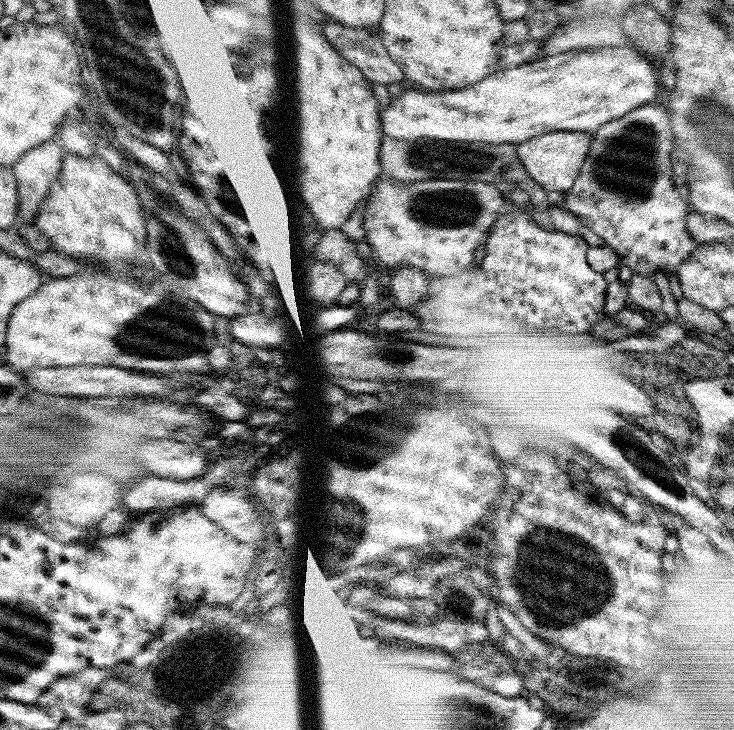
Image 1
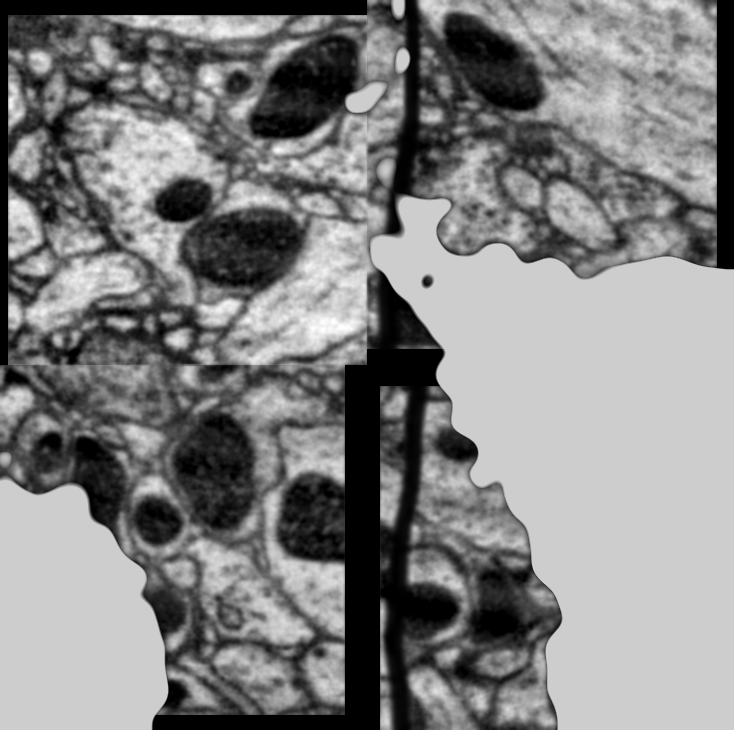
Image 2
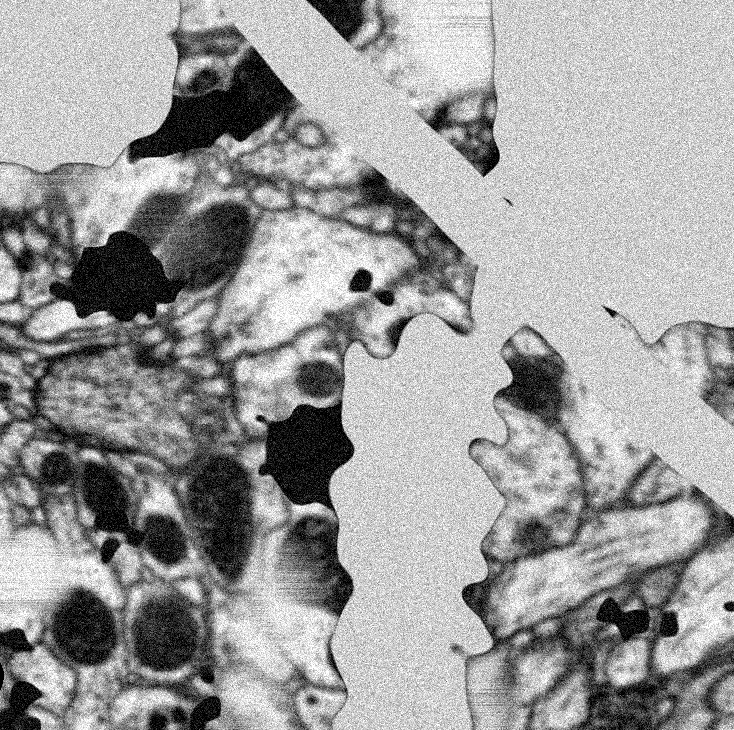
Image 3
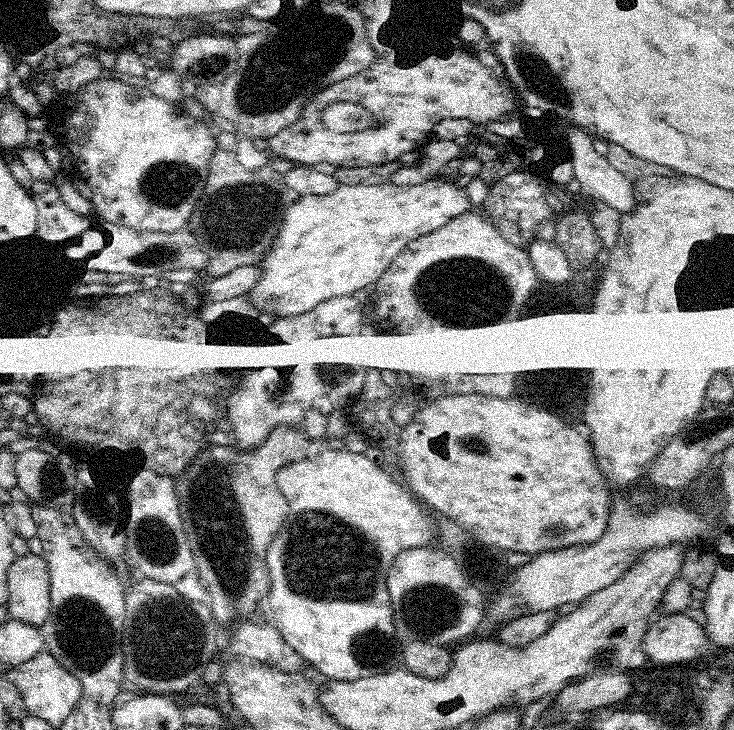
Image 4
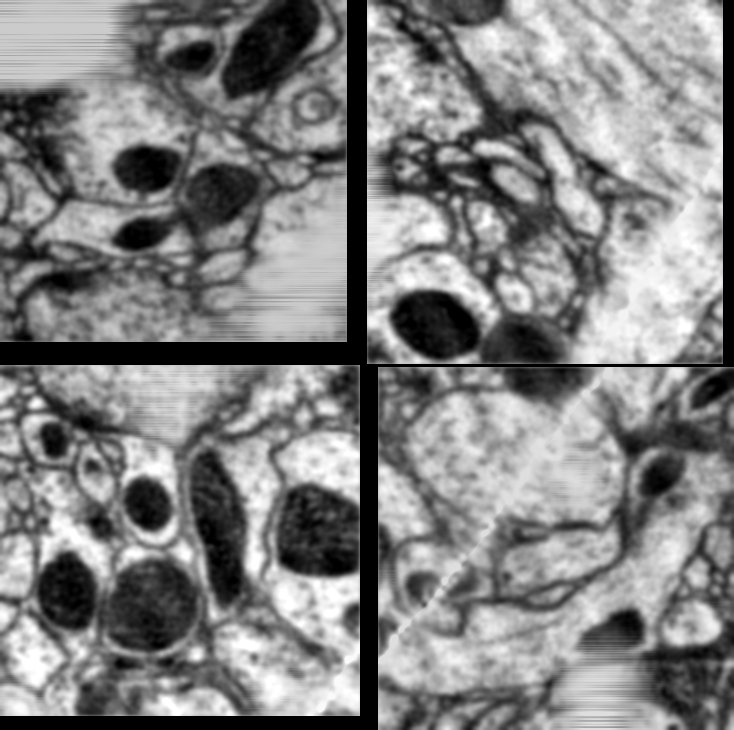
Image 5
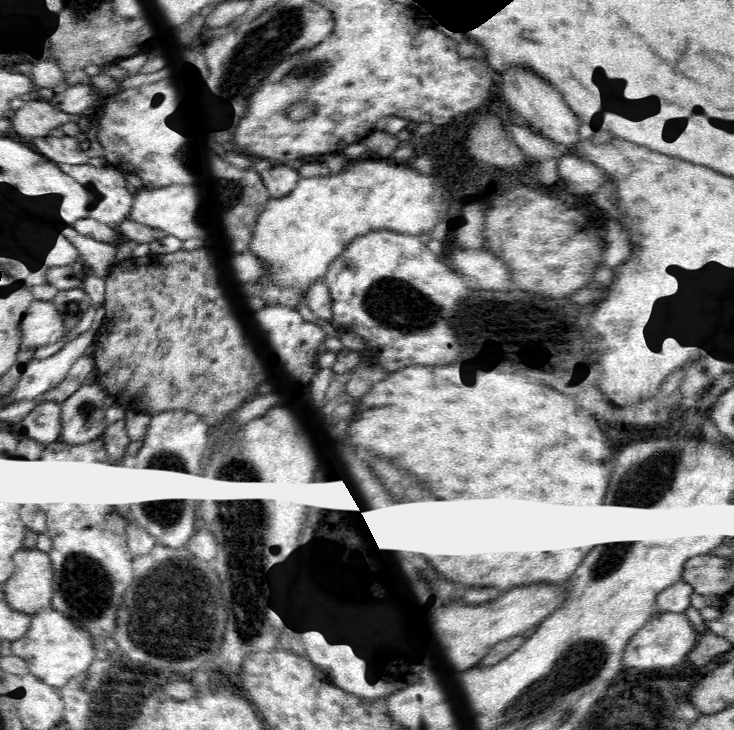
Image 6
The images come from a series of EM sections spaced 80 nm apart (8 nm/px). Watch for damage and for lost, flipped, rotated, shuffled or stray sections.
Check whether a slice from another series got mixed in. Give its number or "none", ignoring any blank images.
1

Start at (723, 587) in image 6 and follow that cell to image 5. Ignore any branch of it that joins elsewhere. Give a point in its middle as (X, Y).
(721, 544)

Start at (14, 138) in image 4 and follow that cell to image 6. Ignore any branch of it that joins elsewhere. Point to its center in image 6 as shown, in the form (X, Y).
(31, 123)

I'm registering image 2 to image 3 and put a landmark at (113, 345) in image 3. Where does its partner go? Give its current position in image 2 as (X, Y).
(145, 315)

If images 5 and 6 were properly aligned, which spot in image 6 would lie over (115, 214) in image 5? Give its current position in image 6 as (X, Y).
(182, 202)

